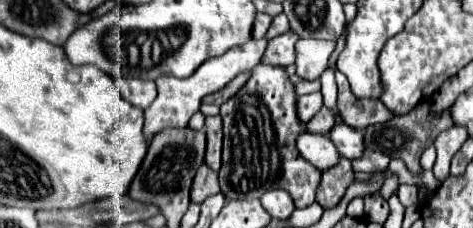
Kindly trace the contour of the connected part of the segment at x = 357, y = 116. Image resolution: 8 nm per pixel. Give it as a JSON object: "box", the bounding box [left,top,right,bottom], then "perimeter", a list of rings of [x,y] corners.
{"box":[335,71,393,129],"perimeter":[[[335,71],[335,81],[339,87],[339,111],[343,115],[343,121],[353,129],[365,129],[375,123],[387,123],[393,119],[393,113],[383,107],[379,99],[355,99],[355,95],[349,89],[347,77],[339,71]]]}

